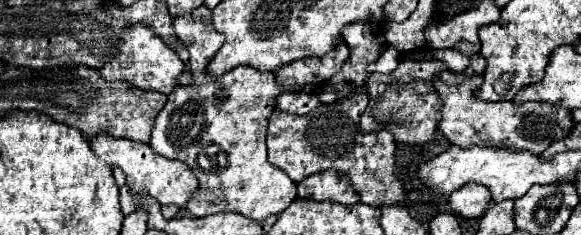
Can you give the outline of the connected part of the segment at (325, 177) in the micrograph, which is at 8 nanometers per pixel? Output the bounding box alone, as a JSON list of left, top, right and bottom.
[298,170,360,204]

